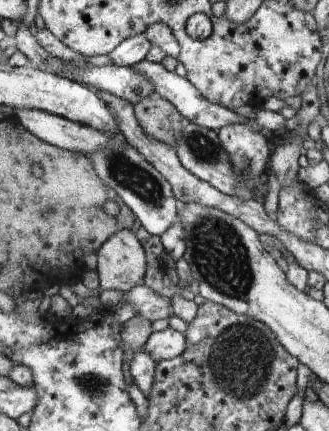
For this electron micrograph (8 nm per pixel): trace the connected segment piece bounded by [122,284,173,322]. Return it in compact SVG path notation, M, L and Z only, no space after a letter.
M147 284L133 287L122 301L132 303L137 310L137 314L143 315L151 322L173 316L172 300L161 296Z

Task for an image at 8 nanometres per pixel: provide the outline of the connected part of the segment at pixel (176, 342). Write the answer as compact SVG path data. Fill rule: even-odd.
M170 327L164 331L155 331L145 346L146 351L152 354L157 362L177 358L187 350L187 347L185 332L178 332Z

